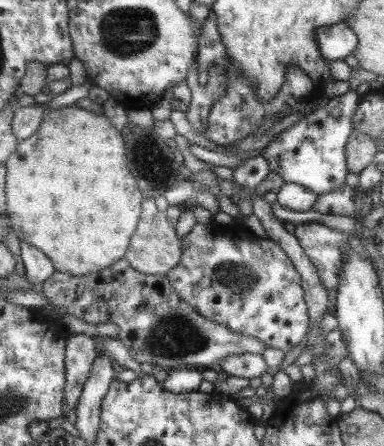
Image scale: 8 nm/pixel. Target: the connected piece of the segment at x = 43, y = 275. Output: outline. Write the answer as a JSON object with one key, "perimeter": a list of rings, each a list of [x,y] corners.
{"perimeter":[[[21,242],[21,257],[25,267],[25,277],[32,285],[43,285],[56,273],[57,269],[48,254],[30,242]]]}

